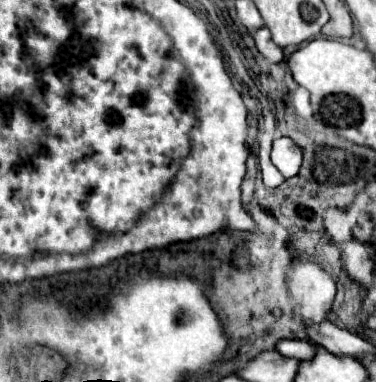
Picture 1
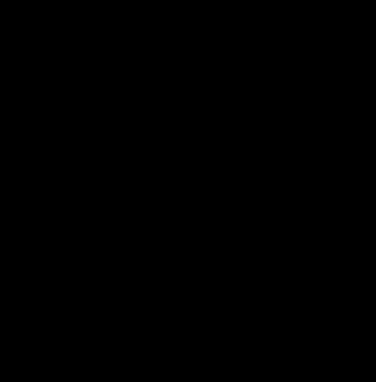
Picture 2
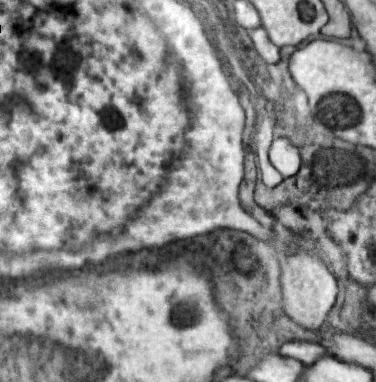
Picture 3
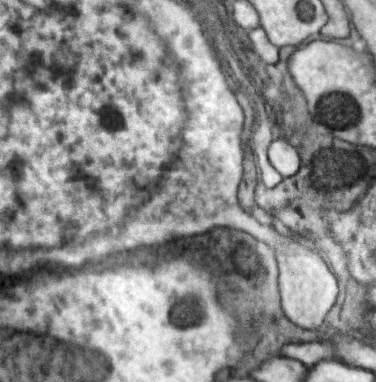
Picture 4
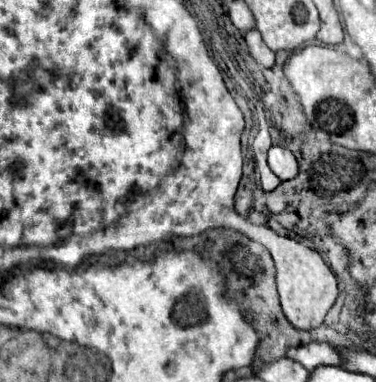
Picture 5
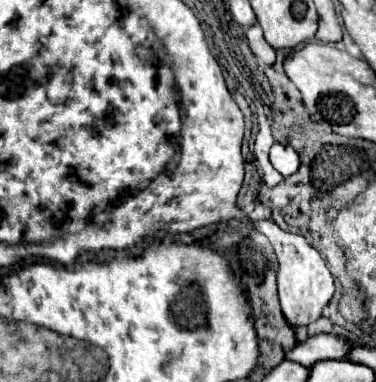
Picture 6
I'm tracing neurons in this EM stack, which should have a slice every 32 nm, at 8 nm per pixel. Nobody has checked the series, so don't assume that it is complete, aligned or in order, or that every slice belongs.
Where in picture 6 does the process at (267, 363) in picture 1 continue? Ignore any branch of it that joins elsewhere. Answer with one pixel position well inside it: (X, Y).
(288, 380)

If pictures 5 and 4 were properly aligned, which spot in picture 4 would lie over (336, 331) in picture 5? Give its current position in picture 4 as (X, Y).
(338, 328)

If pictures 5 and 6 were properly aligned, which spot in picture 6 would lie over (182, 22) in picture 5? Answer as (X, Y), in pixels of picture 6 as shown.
(186, 19)

